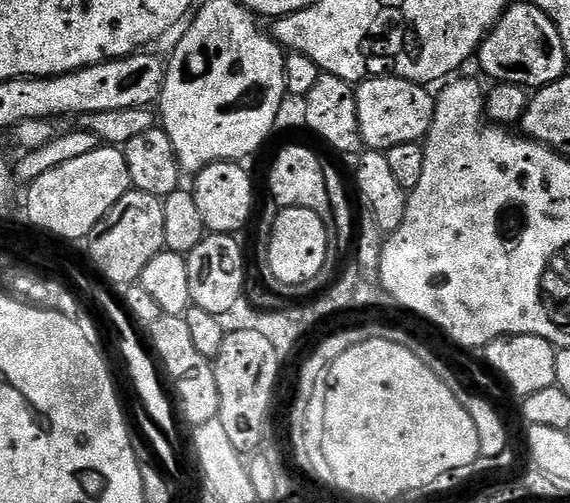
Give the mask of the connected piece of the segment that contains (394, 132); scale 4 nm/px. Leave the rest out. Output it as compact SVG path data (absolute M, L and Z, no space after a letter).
M372 77L357 86L358 122L363 146L370 151L400 147L400 143L421 142L434 118L435 98L429 88L399 77Z

